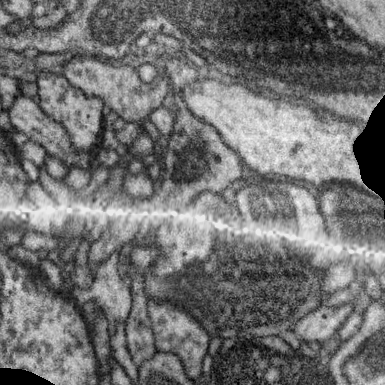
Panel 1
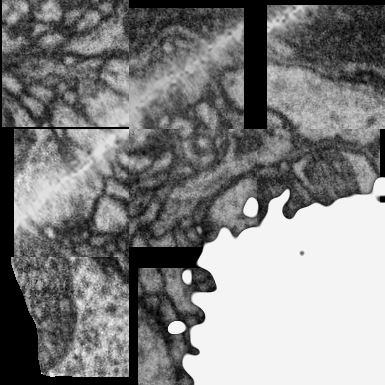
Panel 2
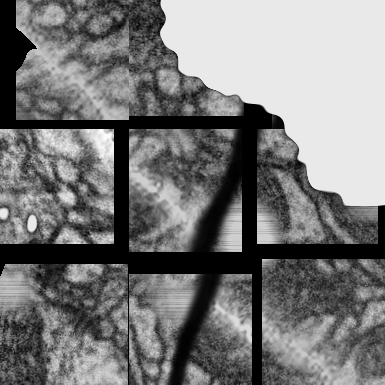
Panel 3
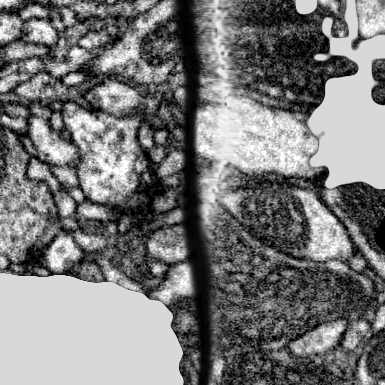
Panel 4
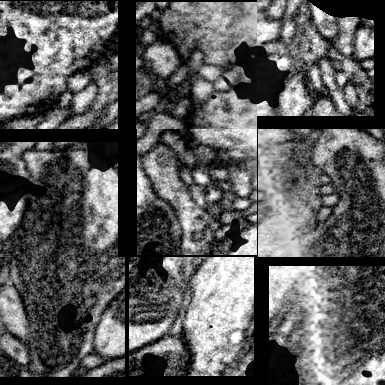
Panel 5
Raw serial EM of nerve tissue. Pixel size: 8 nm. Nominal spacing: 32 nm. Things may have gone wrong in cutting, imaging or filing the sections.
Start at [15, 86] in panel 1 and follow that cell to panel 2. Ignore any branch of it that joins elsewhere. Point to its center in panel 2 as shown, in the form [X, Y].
[45, 94]

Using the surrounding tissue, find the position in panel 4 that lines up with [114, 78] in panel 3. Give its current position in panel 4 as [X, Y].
[108, 94]

